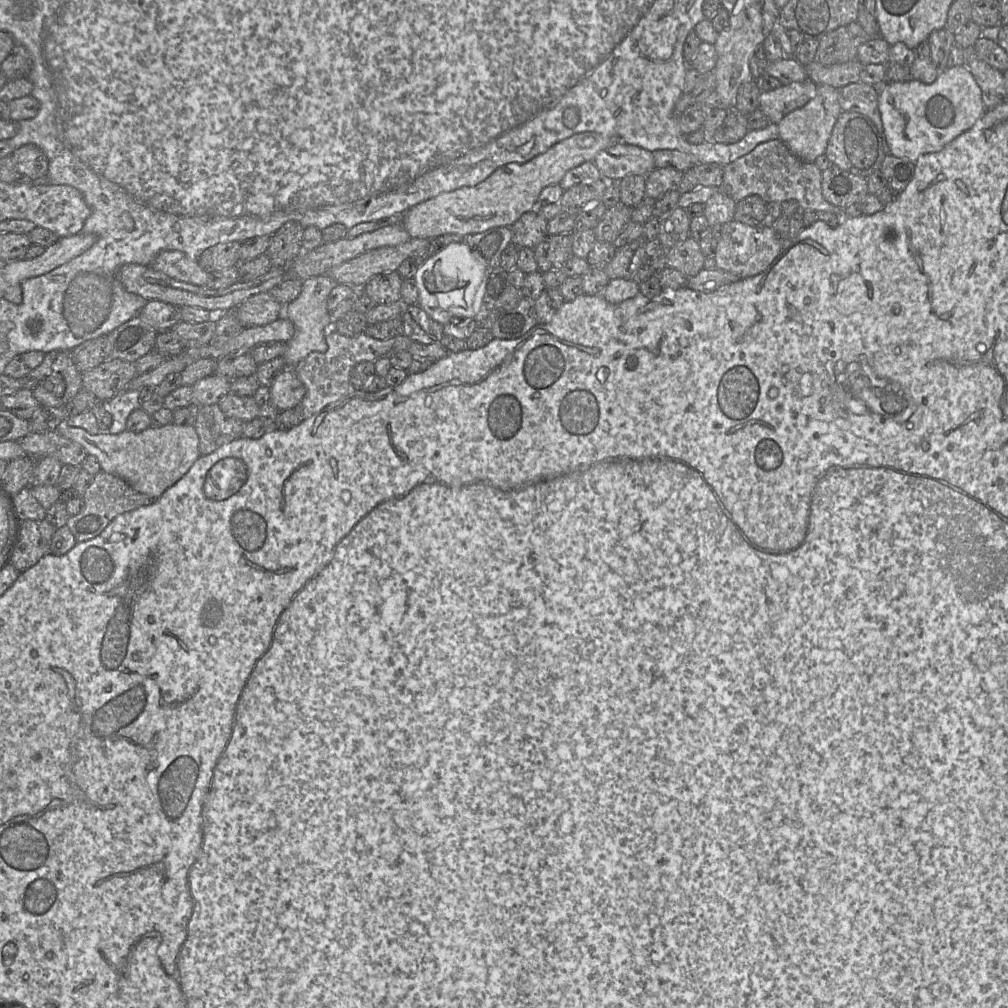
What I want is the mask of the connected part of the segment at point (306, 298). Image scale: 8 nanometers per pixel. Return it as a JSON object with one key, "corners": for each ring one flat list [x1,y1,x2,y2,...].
{"corners":[[327,274,304,279,298,297,284,307,282,316,289,319,295,327,295,333,286,343,286,351,283,356,287,369,295,367,312,352,325,352,327,350,326,335,330,329,333,329,331,312,327,308,327,298,337,284]]}

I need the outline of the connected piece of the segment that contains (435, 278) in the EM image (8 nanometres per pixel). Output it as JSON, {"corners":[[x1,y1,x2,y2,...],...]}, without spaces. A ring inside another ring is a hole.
{"corners":[[453,244,429,257,418,269,415,280,419,291,418,305,435,321,445,325,454,319,474,319,482,301,478,298,478,288,486,276,485,268,470,252,465,244]]}

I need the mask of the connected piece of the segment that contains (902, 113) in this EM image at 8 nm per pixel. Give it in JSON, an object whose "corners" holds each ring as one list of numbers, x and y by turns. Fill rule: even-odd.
{"corners":[[966,65,947,67,931,84,912,79,878,88,879,111,890,154,914,164,923,154,941,151,972,128,986,111,981,89]]}

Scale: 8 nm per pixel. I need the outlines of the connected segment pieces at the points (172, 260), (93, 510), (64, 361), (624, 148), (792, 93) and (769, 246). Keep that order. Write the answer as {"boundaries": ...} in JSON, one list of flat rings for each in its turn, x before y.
{"boundaries":[[[179,250,162,251,155,257,151,267,176,280,202,287,210,285,213,275,203,270,197,260]],[[102,470,94,476,91,485,81,498,85,503,84,508,77,515,70,516,66,523,77,542,98,536,119,514,148,505,155,500,136,491,124,479]],[[62,351,32,393,40,407,59,407,65,406,82,388,82,372,75,366,70,351]],[[625,142,602,150,593,162,609,182,618,182,628,175,647,176,656,168,651,151]],[[807,78,802,82,792,82,779,88,762,91,759,108,771,123,778,124,790,112,805,106,816,96,818,85]],[[736,220,723,225,717,248,714,253,716,267,739,276,752,277,766,271,781,255,785,243,772,227,753,227]]]}

